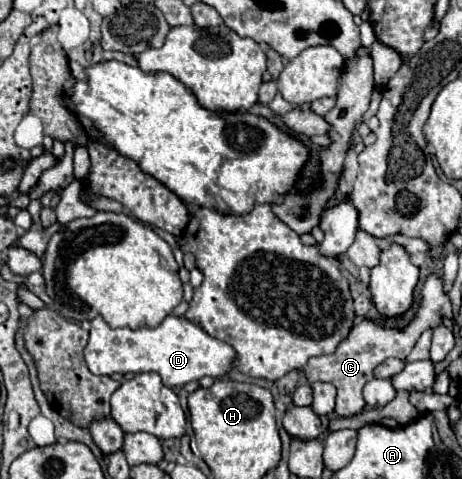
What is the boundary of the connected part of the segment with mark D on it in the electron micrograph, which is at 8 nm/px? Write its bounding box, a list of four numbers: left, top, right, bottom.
[84,316,236,388]

